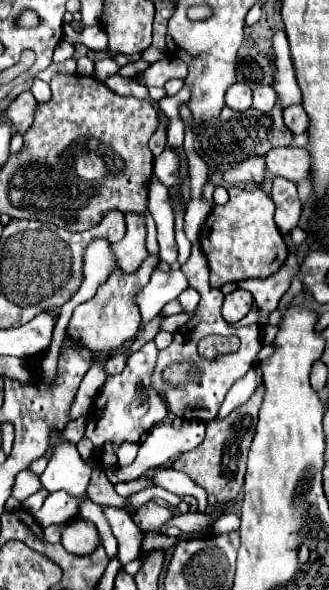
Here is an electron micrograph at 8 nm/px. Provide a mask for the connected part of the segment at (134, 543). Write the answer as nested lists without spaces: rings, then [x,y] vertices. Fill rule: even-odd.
[[[102,507],[102,511],[112,527],[114,537],[118,539],[118,561],[126,565],[138,559],[142,551],[142,539],[144,539],[144,533],[140,531],[140,527],[132,521],[126,509]]]

